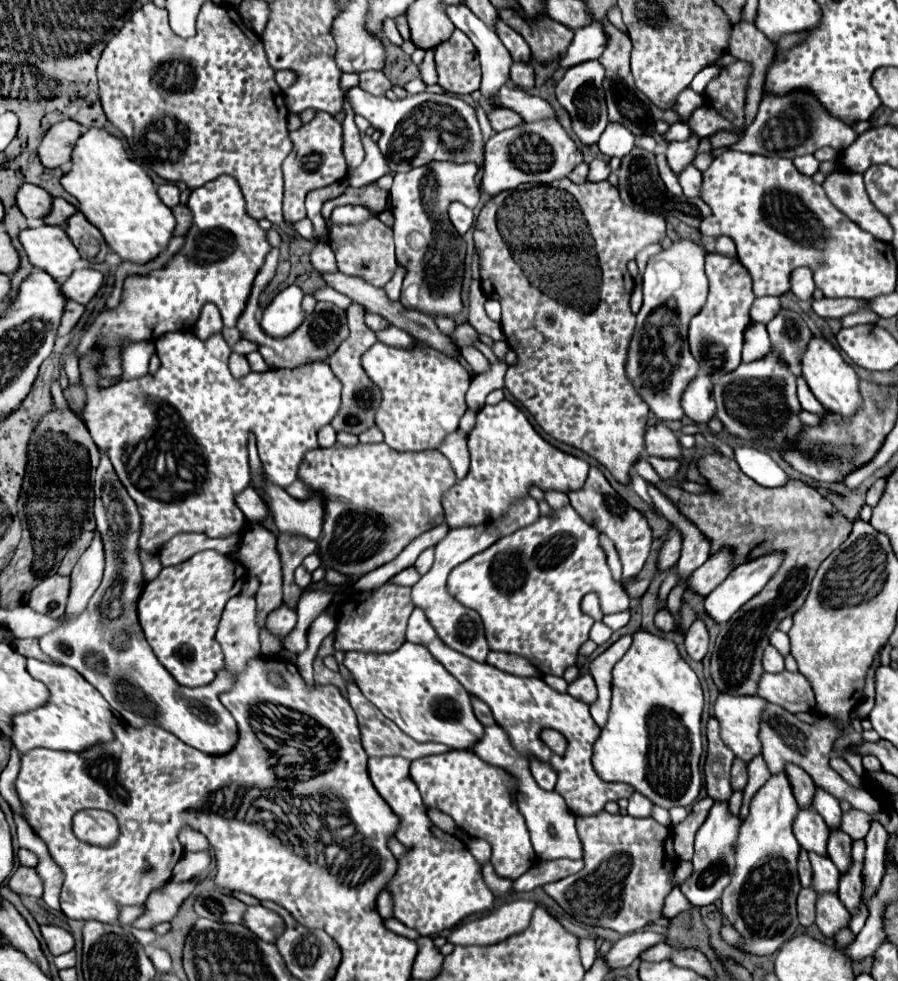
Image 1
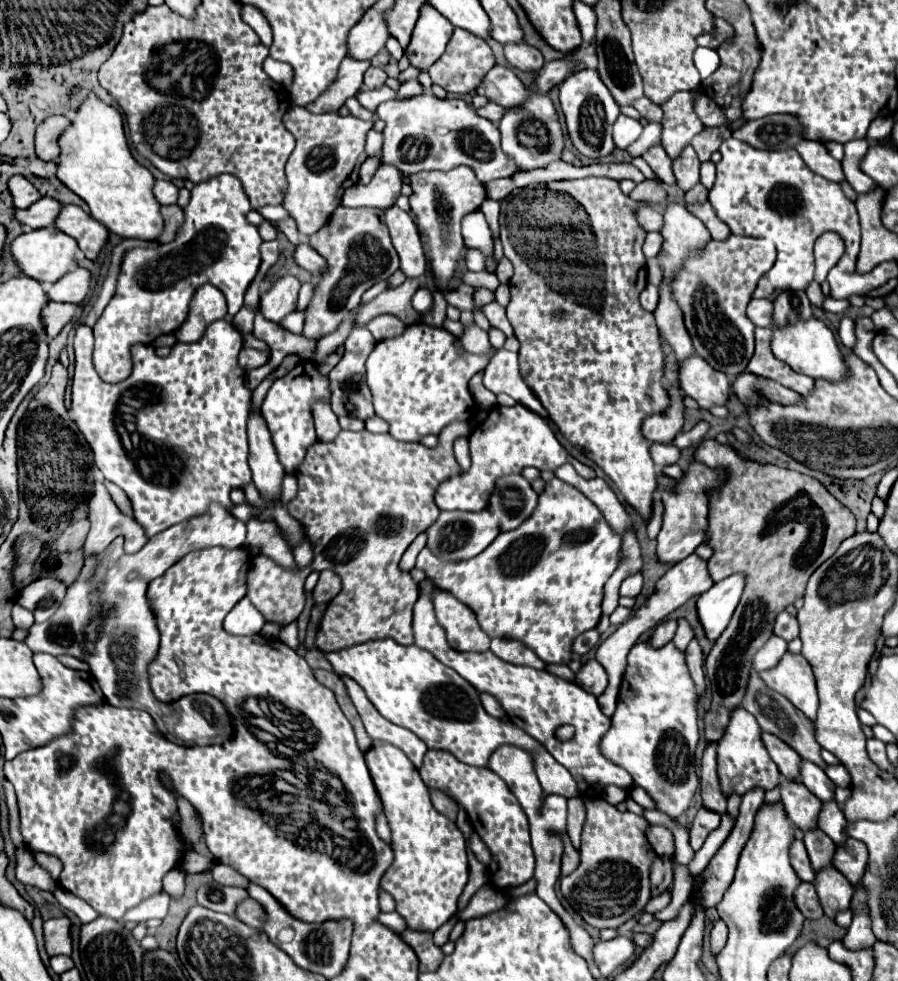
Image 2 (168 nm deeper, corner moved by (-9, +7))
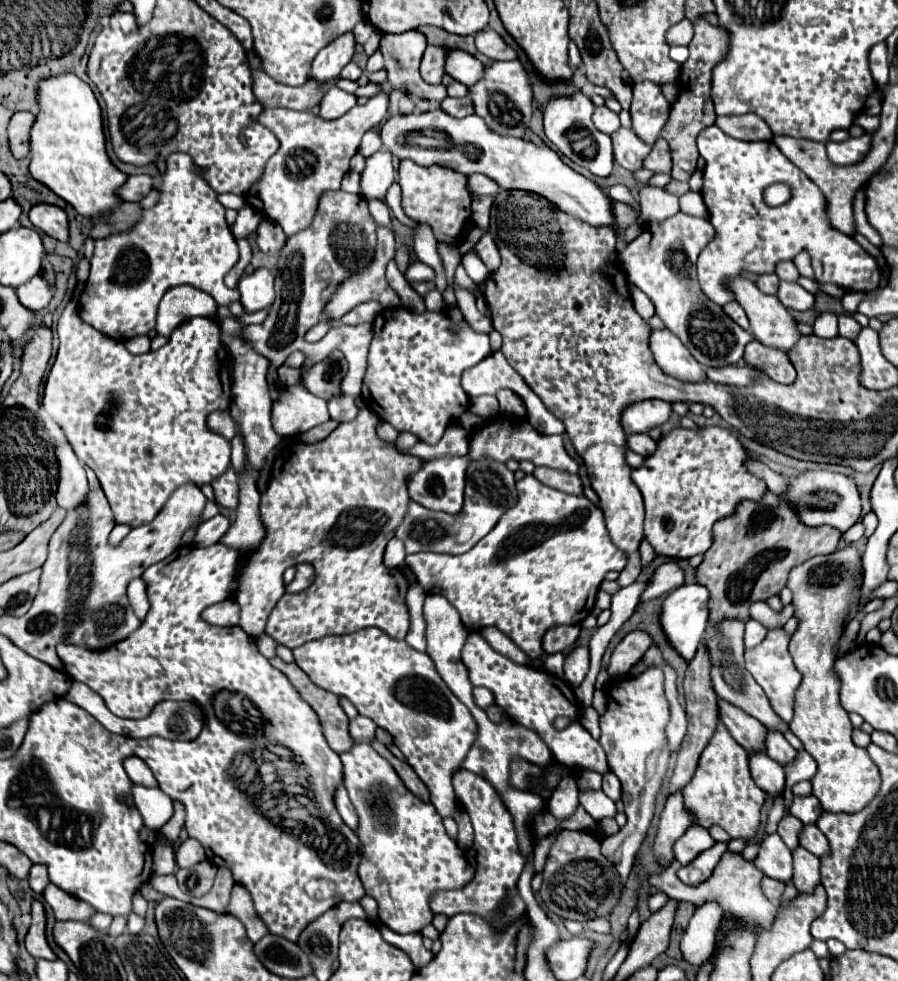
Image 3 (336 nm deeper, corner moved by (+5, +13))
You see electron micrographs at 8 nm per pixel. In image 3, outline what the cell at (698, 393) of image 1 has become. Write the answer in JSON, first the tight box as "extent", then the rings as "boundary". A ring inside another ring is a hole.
{"extent":[650,329,706,381],"boundary":[[[658,329],[650,333],[650,351],[658,367],[682,381],[704,381],[706,373],[702,365],[686,351],[680,339],[676,339],[668,329]]]}

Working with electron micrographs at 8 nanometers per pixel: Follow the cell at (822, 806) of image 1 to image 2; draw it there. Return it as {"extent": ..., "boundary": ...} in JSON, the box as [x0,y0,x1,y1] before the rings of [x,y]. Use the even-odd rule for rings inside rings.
{"extent":[802,761,836,803],"boundary":[[[802,761],[802,783],[824,803],[834,801],[836,785],[830,781],[830,777],[814,763]]]}

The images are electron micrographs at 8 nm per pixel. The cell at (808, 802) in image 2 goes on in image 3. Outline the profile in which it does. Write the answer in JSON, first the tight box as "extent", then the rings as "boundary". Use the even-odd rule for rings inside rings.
{"extent":[748,751,784,797],"boundary":[[[752,751],[748,753],[752,779],[760,789],[764,789],[770,797],[784,793],[784,769],[780,763],[774,763],[766,755],[766,751]]]}

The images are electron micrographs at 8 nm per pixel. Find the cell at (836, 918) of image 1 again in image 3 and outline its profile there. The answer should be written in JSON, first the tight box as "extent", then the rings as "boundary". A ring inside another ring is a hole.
{"extent":[792,847,820,893],"boundary":[[[796,847],[792,851],[794,857],[794,885],[802,893],[812,893],[820,883],[820,859],[806,851],[804,847]]]}

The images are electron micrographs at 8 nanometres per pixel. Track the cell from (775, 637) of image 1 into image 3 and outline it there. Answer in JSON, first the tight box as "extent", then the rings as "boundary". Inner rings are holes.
{"extent":[750,601,794,629],"boundary":[[[756,601],[756,603],[750,605],[750,619],[760,621],[768,629],[776,627],[778,623],[780,625],[786,623],[792,615],[794,615],[794,607],[792,605],[786,605],[784,611],[782,611],[782,615],[774,615],[774,611],[770,607],[766,607],[766,601]]]}

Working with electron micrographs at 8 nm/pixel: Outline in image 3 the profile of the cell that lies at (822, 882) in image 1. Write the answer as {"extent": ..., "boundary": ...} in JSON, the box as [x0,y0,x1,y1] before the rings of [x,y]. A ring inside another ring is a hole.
{"extent":[778,813,802,849],"boundary":[[[790,813],[786,817],[782,817],[780,823],[778,823],[778,835],[788,845],[788,849],[798,847],[798,835],[800,835],[800,831],[802,831],[802,821],[796,819]]]}

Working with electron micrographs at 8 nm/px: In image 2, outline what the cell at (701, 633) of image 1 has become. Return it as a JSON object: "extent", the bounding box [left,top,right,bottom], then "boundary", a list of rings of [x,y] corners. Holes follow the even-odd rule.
{"extent":[686,637,704,695],"boundary":[[[694,637],[686,649],[686,661],[688,661],[688,669],[690,669],[690,675],[692,679],[696,681],[696,687],[698,687],[698,695],[704,693],[704,655],[702,655],[702,649],[700,649],[700,643],[698,639]]]}

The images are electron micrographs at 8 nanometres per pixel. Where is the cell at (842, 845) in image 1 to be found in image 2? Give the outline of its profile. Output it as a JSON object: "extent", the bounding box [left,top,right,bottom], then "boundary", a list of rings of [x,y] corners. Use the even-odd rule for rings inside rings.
{"extent":[818,801,848,845],"boundary":[[[834,801],[824,803],[822,813],[820,813],[820,823],[818,827],[836,843],[842,845],[848,839],[848,833],[844,833],[844,829],[848,827],[848,821],[844,817],[844,813],[840,811],[840,807]]]}

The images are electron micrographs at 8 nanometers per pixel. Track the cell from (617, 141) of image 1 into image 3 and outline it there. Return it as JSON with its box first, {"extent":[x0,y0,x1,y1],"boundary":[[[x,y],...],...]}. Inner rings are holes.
{"extent":[592,107,620,135],"boundary":[[[596,107],[594,109],[594,115],[592,115],[592,123],[598,131],[610,135],[614,133],[618,127],[620,127],[620,119],[618,119],[618,113],[610,111],[608,107]]]}

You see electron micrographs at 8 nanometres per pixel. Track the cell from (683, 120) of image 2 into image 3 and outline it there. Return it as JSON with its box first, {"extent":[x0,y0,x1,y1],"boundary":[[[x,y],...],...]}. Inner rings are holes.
{"extent":[632,83,670,145],"boundary":[[[636,83],[632,93],[632,129],[644,143],[652,145],[668,121],[670,103],[664,99],[660,87],[654,83]]]}

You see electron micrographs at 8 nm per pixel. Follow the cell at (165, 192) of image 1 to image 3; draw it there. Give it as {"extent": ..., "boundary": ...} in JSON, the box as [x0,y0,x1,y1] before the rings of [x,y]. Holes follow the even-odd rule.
{"extent":[118,175,152,201],"boundary":[[[134,175],[128,177],[128,181],[118,189],[118,197],[122,201],[140,201],[150,189],[152,189],[150,175]]]}

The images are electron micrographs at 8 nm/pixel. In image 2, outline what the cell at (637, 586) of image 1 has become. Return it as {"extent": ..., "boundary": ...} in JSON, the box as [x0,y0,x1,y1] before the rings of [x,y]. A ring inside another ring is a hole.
{"extent":[658,461,724,563],"boundary":[[[694,461],[692,467],[684,473],[684,477],[676,485],[676,493],[662,493],[664,503],[664,523],[658,533],[658,561],[660,563],[678,563],[694,553],[694,549],[706,539],[708,525],[708,499],[706,493],[724,481],[724,473],[708,469],[706,465]]]}

